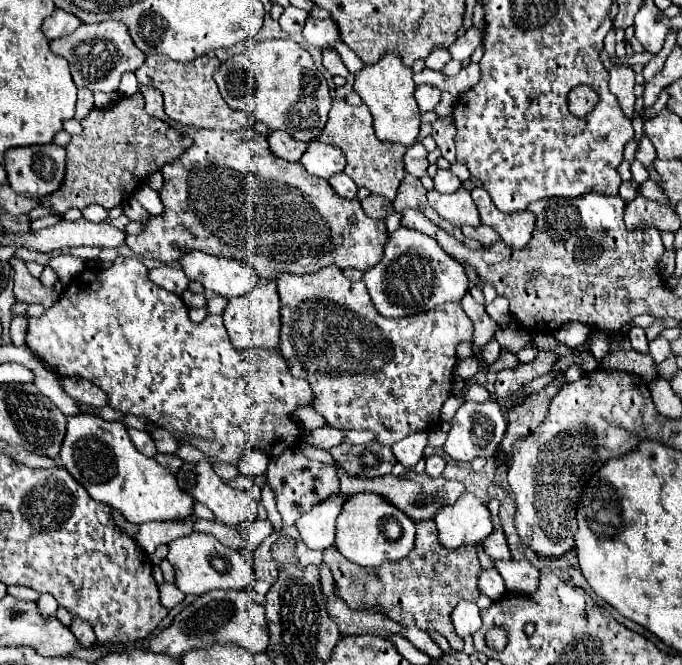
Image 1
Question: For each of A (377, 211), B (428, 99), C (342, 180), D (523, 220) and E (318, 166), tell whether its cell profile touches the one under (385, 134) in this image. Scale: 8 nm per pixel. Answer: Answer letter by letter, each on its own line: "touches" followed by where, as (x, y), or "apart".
A: apart
B: touches (416, 101)
C: apart
D: apart
E: apart

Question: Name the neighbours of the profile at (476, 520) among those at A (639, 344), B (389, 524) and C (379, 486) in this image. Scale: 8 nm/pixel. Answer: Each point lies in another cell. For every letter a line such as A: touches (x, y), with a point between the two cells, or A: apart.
A: apart
B: apart
C: touches (447, 504)

